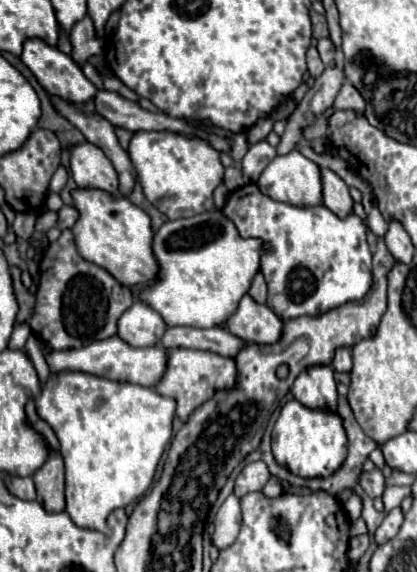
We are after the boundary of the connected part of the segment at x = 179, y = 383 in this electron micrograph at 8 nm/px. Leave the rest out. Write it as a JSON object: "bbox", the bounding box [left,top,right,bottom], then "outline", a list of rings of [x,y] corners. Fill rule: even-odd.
{"bbox":[156,348,236,422],"outline":[[[176,348],[168,352],[168,364],[166,364],[166,372],[160,378],[160,382],[156,384],[156,392],[170,396],[176,400],[176,416],[186,422],[188,414],[192,414],[192,410],[196,410],[198,406],[202,406],[210,394],[214,390],[222,390],[222,388],[232,388],[236,382],[236,366],[232,358],[220,356],[220,354],[212,354],[208,350],[188,350],[188,348]],[[198,384],[206,384],[208,390],[206,392],[198,392]]]}

